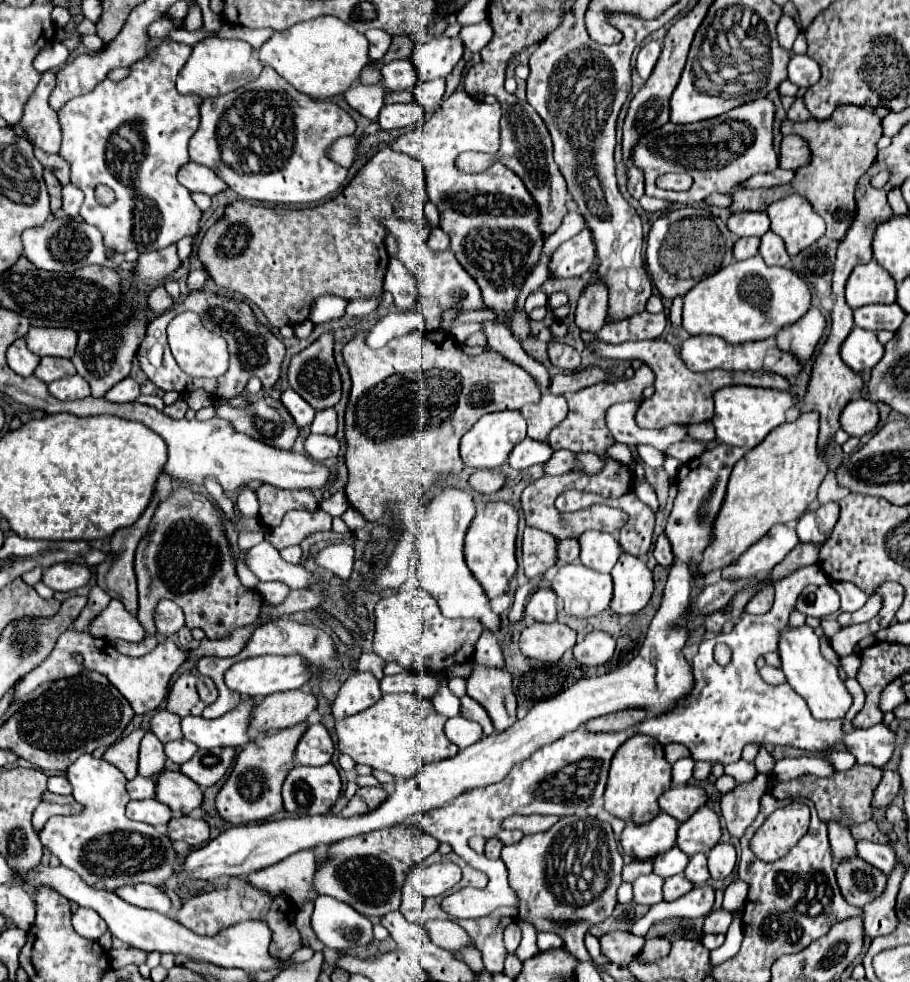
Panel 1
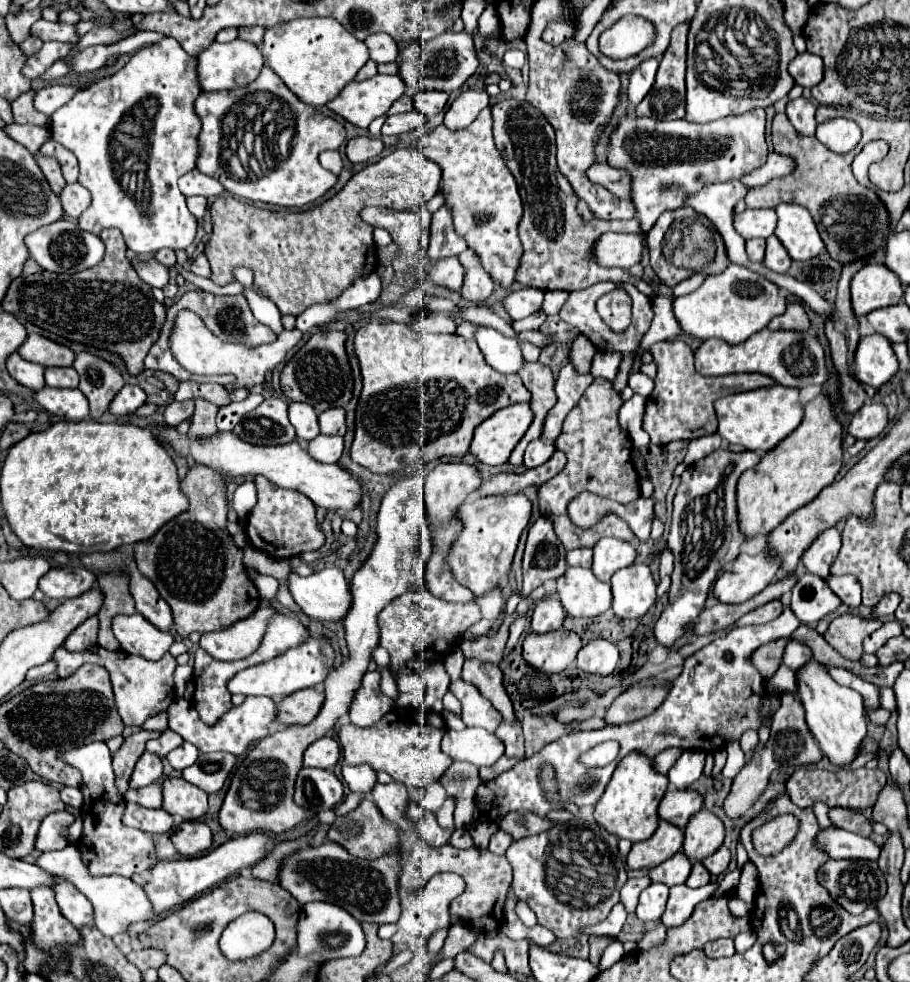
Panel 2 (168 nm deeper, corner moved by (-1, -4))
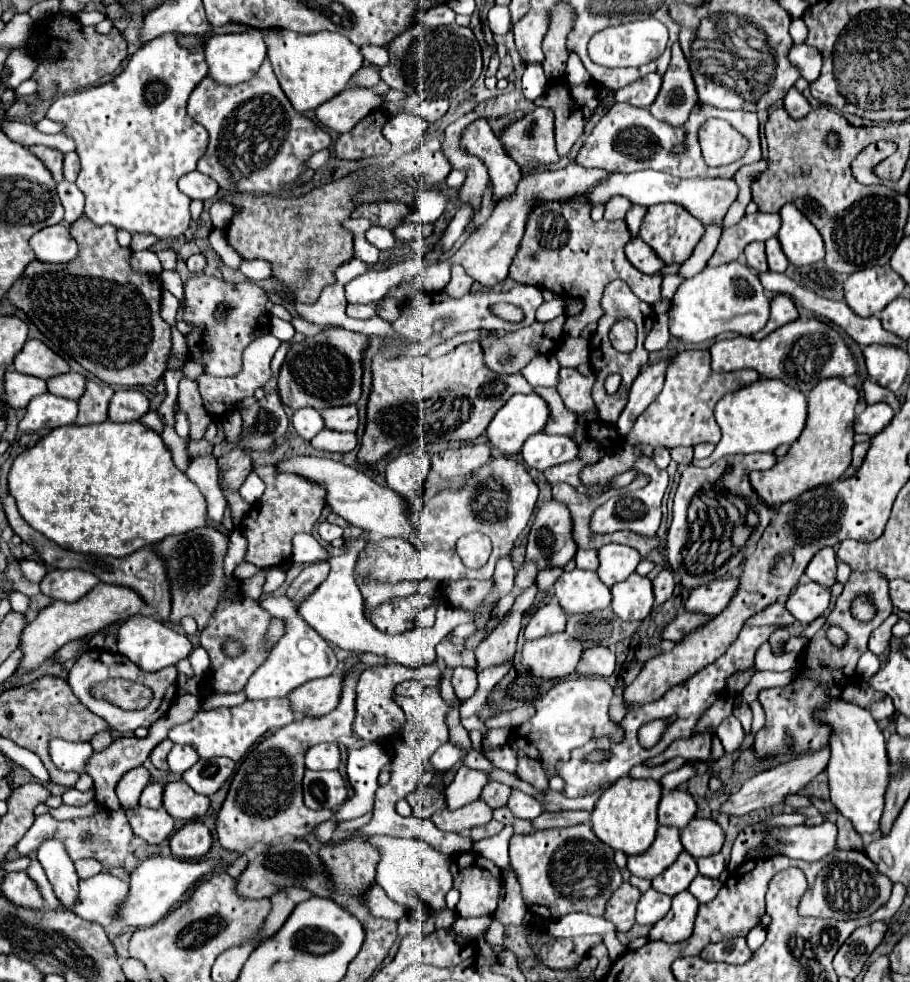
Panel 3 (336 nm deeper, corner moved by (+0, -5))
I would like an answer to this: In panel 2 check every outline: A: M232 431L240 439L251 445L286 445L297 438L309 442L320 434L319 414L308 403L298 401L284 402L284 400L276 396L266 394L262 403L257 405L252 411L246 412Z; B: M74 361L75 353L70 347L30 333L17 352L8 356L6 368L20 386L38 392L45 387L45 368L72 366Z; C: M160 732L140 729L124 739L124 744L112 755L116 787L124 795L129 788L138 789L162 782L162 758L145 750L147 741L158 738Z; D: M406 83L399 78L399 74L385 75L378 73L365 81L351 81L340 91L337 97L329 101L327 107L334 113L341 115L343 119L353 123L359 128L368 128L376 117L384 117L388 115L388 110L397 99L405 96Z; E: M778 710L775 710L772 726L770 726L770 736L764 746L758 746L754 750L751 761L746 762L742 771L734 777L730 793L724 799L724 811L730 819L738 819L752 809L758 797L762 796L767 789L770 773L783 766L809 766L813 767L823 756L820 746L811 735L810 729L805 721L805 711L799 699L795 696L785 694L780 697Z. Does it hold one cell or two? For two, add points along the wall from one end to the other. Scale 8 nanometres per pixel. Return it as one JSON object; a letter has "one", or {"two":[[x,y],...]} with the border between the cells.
{"A":{"two":[[289,402],[287,404],[287,417],[297,437]]},"B":{"two":[[17,351],[23,358],[38,362],[44,368]]},"C":{"two":[[144,749],[133,766],[128,783],[129,787]]},"D":"one","E":"one"}

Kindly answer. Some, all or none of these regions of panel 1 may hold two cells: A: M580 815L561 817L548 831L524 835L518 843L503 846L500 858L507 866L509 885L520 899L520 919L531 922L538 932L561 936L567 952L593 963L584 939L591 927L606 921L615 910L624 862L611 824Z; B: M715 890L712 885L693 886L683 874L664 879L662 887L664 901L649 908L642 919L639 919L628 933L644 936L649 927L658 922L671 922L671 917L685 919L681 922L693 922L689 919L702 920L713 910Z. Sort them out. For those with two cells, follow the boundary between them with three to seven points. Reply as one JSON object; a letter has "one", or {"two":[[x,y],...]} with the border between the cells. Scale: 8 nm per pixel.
{"A":"one","B":{"two":[[694,888],[675,900],[664,901]]}}

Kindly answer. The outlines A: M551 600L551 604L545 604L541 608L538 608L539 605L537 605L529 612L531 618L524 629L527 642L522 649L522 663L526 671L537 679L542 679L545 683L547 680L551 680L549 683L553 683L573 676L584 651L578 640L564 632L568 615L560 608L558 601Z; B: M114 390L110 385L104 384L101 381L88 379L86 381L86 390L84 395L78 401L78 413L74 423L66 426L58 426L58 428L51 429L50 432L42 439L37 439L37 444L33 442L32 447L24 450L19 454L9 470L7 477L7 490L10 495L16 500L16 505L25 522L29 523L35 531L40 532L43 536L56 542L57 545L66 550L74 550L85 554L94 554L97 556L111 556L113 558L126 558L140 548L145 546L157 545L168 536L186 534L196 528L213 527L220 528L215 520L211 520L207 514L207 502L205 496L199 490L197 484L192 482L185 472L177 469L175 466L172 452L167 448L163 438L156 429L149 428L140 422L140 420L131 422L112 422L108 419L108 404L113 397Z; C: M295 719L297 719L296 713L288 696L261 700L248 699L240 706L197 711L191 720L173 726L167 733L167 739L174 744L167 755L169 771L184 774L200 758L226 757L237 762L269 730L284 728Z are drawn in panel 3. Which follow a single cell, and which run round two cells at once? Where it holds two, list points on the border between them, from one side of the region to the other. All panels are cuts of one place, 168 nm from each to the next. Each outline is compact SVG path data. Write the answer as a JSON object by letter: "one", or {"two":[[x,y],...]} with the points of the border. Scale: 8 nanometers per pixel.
{"A":{"two":[[563,631],[545,635],[527,640]]},"B":{"two":[[108,419],[93,423],[73,423]]},"C":{"two":[[174,745],[177,743],[187,744],[200,757]]}}

